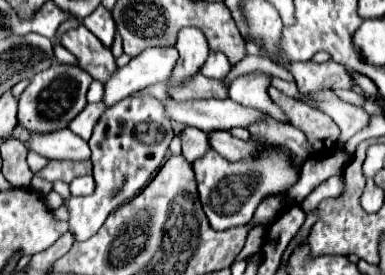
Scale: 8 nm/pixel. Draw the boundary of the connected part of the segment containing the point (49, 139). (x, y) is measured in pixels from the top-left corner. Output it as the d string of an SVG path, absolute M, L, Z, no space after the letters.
M68 128L60 132L50 132L48 136L32 136L28 142L28 150L34 150L50 160L88 160L90 148L80 136L70 132Z

